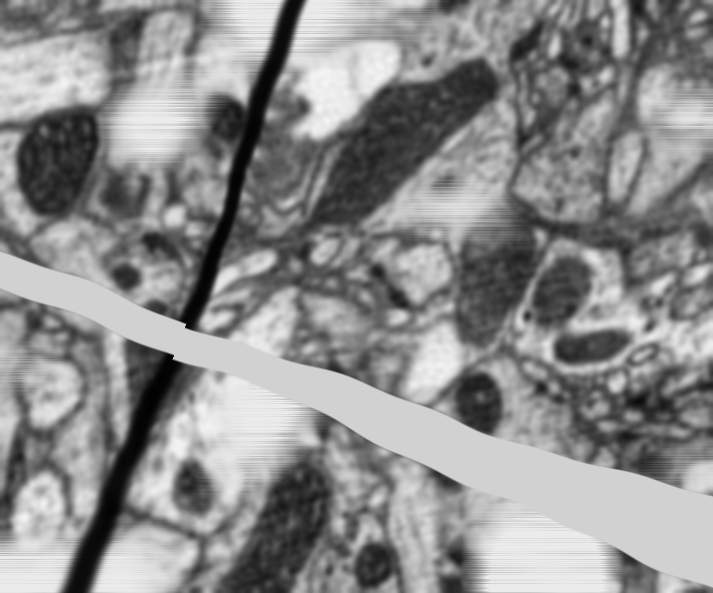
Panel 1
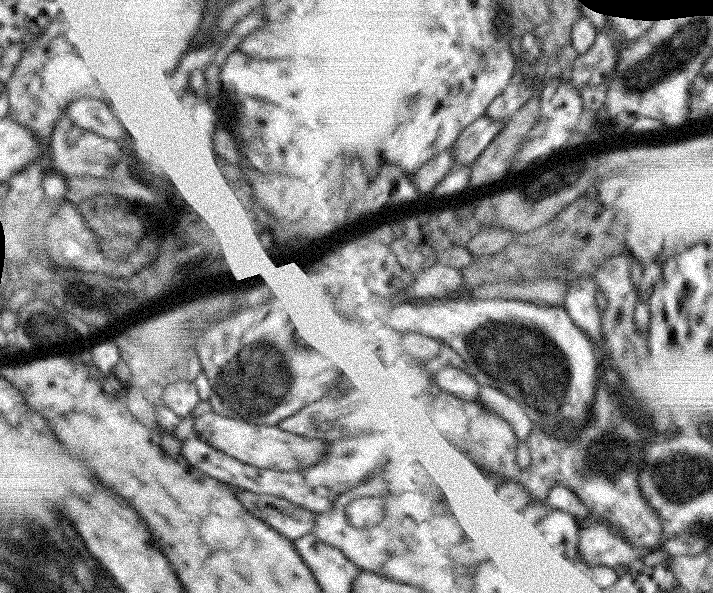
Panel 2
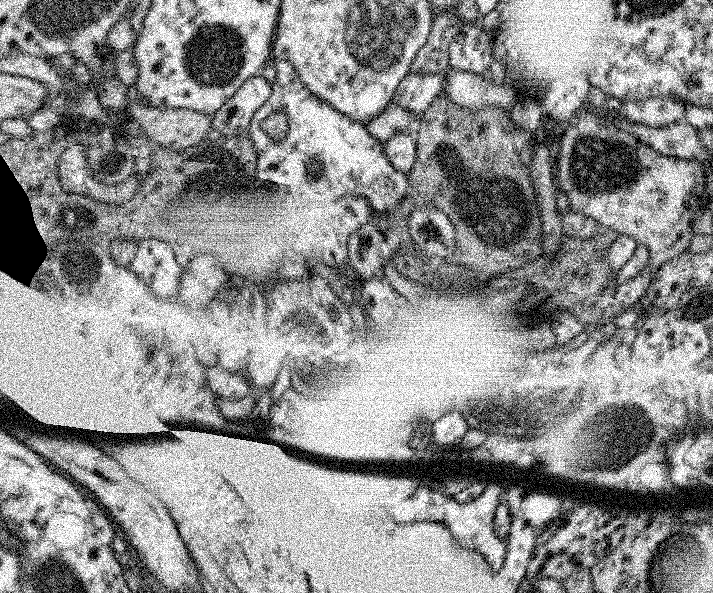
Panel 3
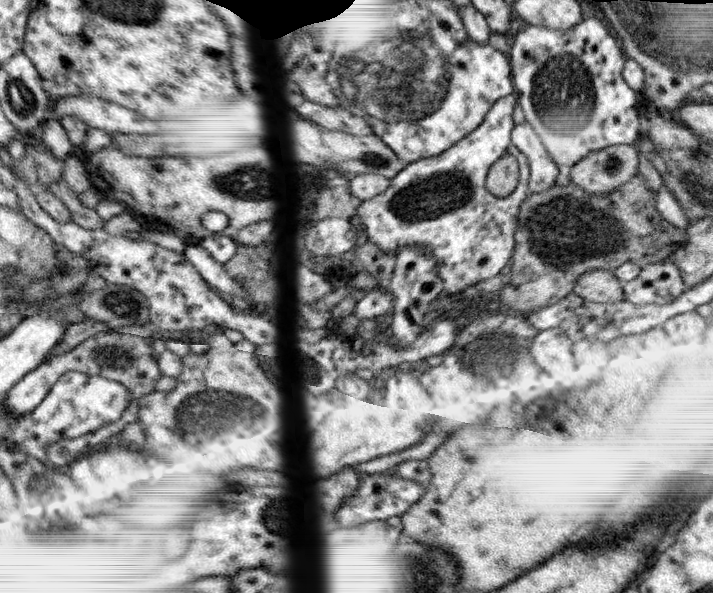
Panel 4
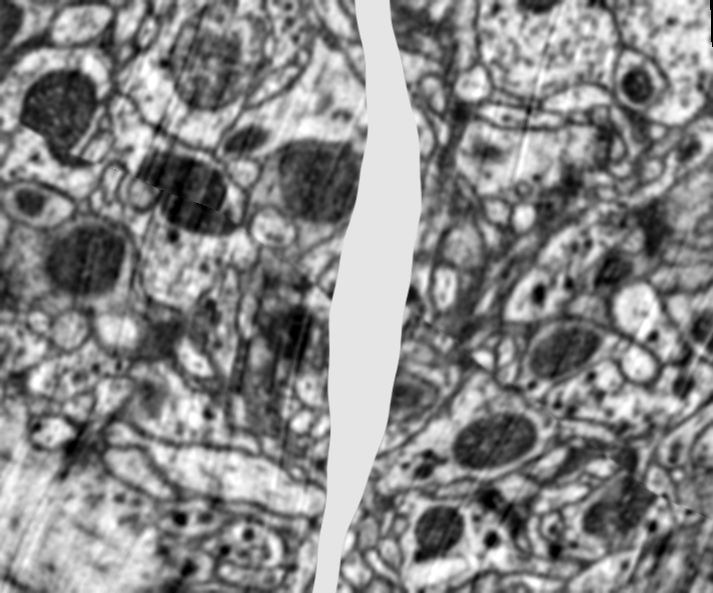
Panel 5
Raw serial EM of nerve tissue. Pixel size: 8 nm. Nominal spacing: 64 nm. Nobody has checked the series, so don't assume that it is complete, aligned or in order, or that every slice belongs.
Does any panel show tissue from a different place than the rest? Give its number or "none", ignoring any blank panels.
1

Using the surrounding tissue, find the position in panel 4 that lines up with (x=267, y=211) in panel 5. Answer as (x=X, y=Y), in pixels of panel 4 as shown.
(x=340, y=224)

